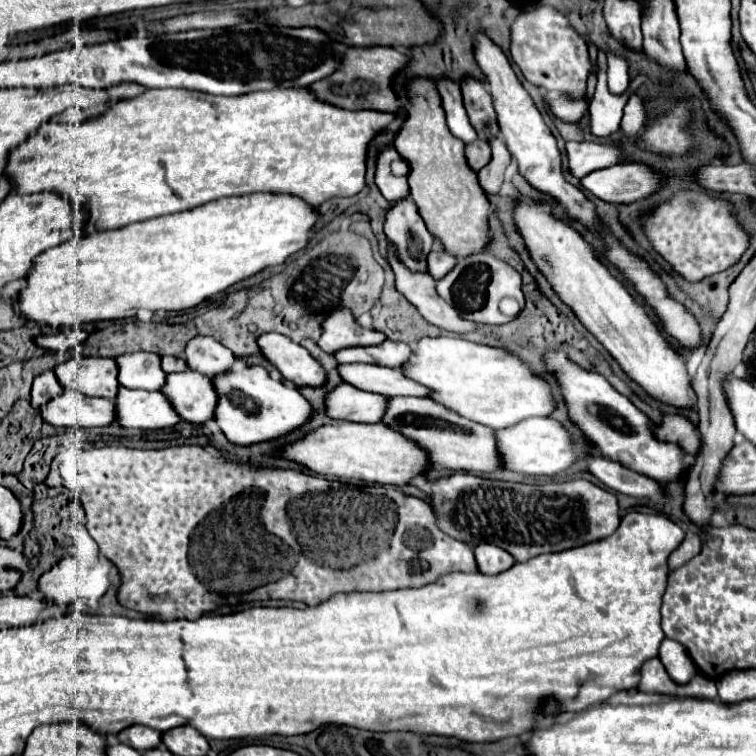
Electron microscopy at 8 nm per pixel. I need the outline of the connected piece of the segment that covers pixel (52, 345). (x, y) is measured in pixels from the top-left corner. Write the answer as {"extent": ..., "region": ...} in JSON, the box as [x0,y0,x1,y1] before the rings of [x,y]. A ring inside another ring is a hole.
{"extent":[37,334,67,350],"region":[[[65,334],[39,336],[39,338],[37,338],[37,344],[39,344],[39,346],[43,346],[43,348],[47,348],[47,350],[57,350],[57,348],[61,348],[61,346],[65,344],[65,340],[67,340],[67,336],[65,336]]]}

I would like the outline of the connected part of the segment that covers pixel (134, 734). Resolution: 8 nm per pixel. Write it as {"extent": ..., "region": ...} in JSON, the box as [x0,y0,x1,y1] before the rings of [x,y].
{"extent":[117,726,162,752],"region":[[[129,726],[117,734],[117,740],[139,752],[151,750],[161,744],[162,734],[147,726]]]}

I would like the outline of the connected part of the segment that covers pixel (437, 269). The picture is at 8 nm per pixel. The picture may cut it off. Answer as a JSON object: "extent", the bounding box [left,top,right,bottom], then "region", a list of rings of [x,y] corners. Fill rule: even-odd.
{"extent":[427,250,455,280],"region":[[[433,250],[429,256],[427,256],[427,272],[435,278],[435,280],[441,280],[453,266],[455,266],[455,256],[447,254],[445,250]]]}

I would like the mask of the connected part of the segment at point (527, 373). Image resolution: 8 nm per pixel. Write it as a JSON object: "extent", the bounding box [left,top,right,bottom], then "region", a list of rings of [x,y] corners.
{"extent":[401,338,553,430],"region":[[[421,338],[401,370],[413,382],[427,386],[431,390],[431,400],[493,430],[513,426],[531,416],[549,416],[553,412],[549,384],[535,378],[525,362],[499,348],[463,338]]]}

